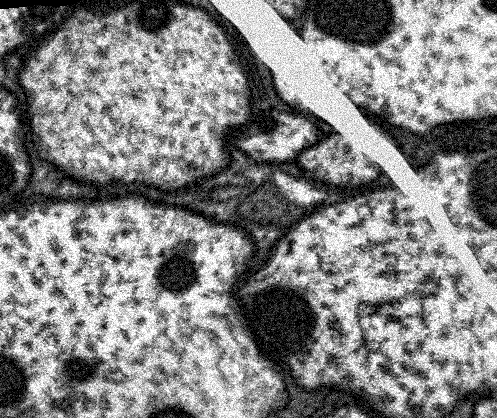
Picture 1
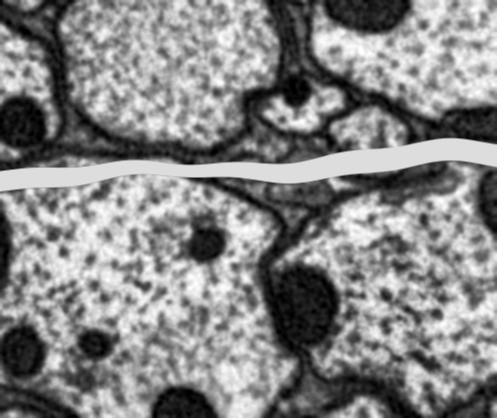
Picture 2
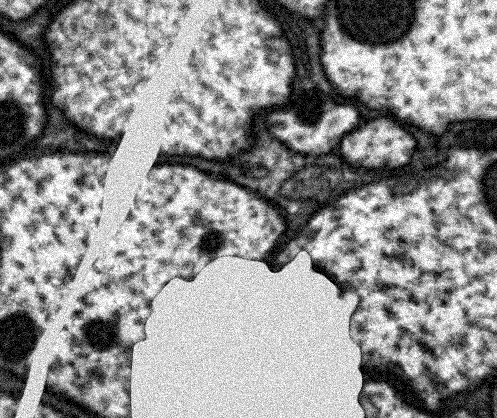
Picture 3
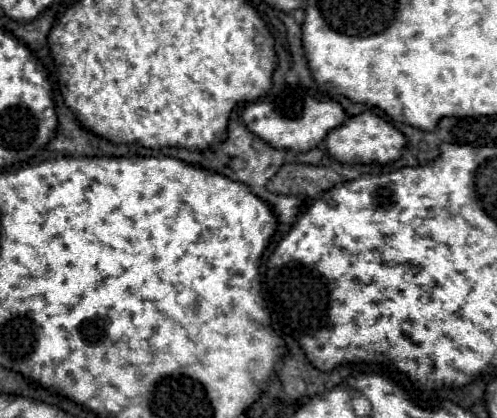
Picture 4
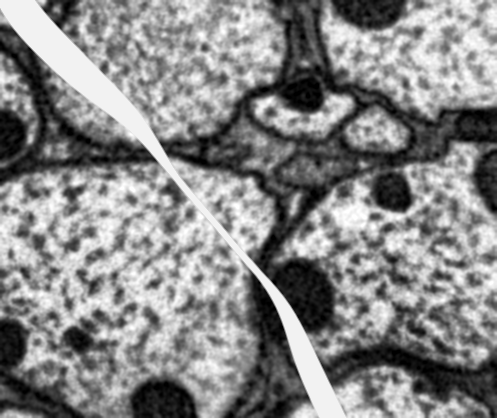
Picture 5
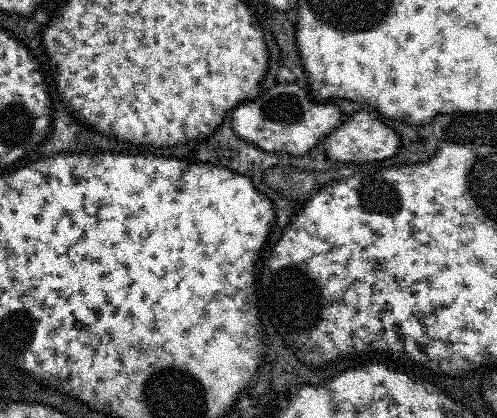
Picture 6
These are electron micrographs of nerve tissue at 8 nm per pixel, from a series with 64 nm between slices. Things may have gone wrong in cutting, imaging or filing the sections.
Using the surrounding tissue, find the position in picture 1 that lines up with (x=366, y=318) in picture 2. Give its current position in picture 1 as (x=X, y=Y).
(x=343, y=328)

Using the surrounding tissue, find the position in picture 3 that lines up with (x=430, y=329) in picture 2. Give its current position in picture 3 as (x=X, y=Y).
(x=437, y=321)

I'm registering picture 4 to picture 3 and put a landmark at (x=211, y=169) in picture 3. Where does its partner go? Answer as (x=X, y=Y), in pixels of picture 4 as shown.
(x=195, y=163)

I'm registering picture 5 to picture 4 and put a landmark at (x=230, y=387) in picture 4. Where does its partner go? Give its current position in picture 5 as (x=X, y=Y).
(x=216, y=397)

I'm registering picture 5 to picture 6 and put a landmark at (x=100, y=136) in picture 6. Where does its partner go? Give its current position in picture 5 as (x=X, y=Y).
(x=91, y=143)

